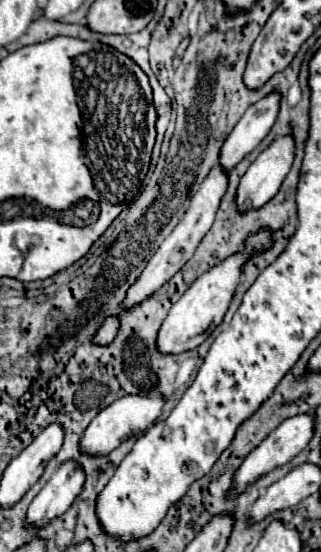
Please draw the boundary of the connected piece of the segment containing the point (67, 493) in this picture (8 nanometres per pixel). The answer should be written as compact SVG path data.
M73 461L61 463L55 475L47 481L47 485L29 505L25 525L45 527L49 521L63 515L79 495L83 481L85 477L79 465L75 465Z

